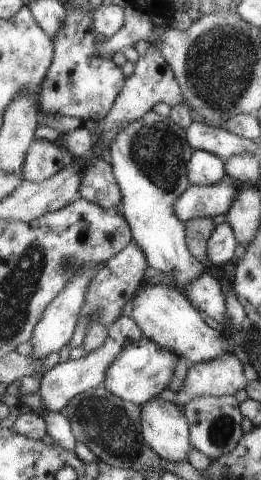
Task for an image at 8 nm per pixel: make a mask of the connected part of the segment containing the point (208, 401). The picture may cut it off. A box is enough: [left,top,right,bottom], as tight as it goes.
[182,395,243,459]

